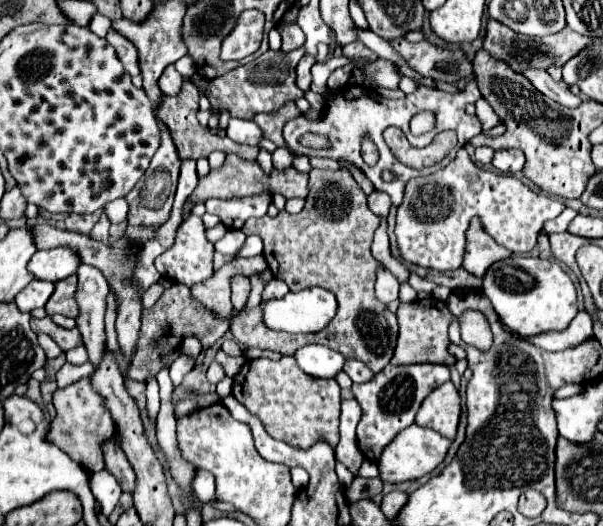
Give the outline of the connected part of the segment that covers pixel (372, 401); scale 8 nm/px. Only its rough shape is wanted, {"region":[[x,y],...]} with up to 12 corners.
{"region":[[387,365],[353,385],[357,447],[379,461],[445,365]]}

